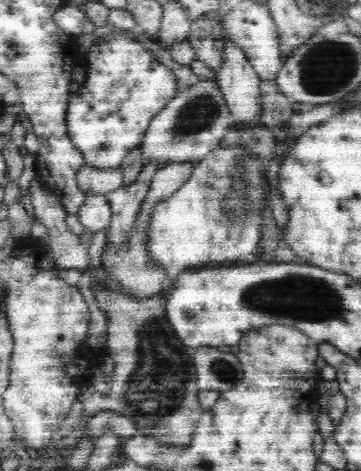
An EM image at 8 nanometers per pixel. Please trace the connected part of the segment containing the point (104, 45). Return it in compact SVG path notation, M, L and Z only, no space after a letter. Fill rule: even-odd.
M134 31L110 33L92 44L85 54L87 81L81 86L78 94L69 98L68 133L76 147L84 153L85 164L96 170L114 170L119 168L122 160L130 150L138 148L143 142L144 134L154 115L177 93L177 82L172 70L155 59L153 52L146 48L134 35Z

